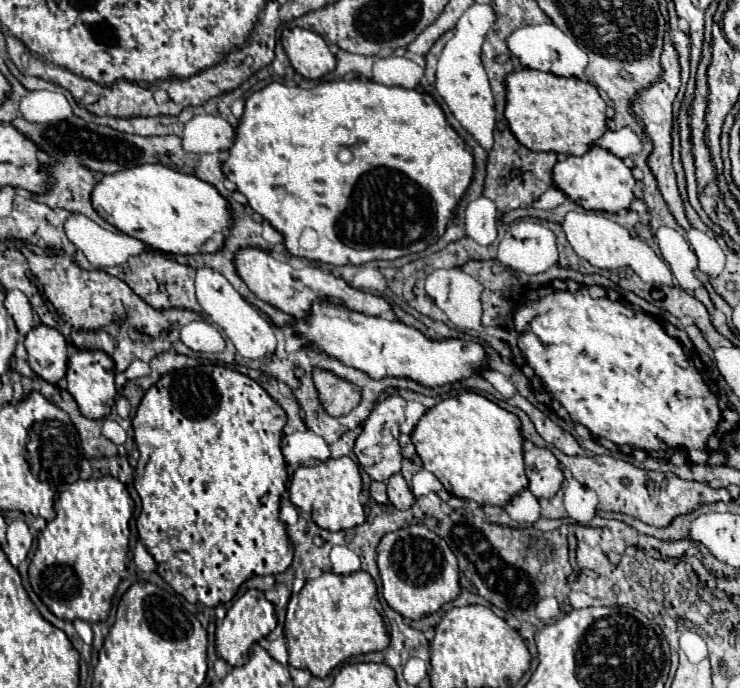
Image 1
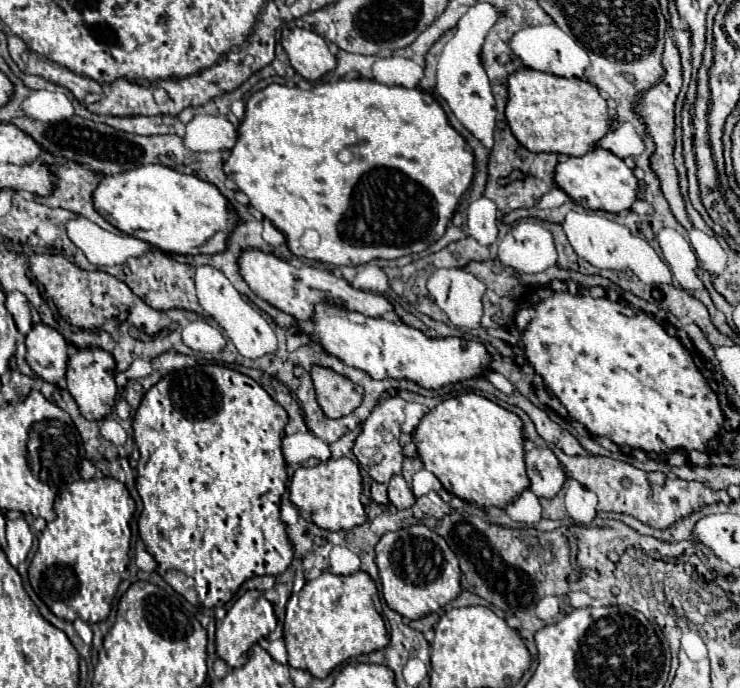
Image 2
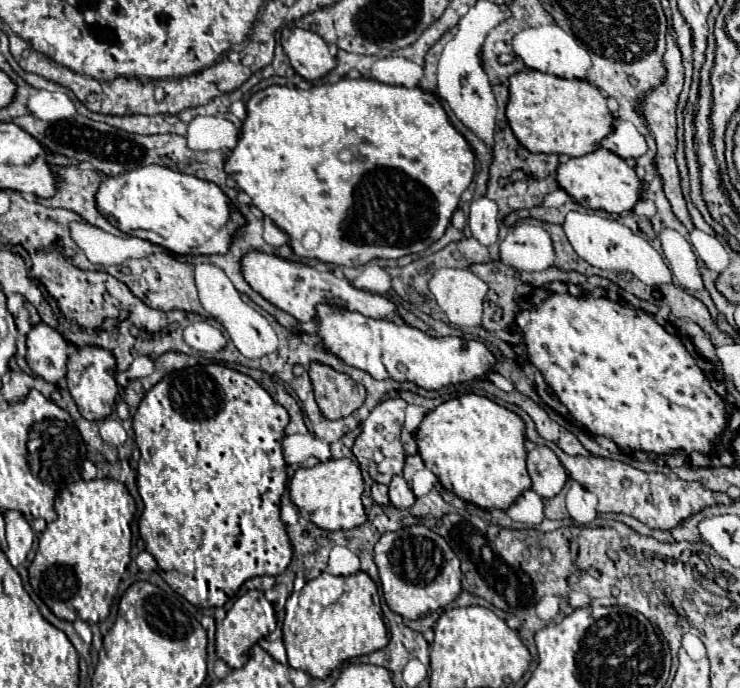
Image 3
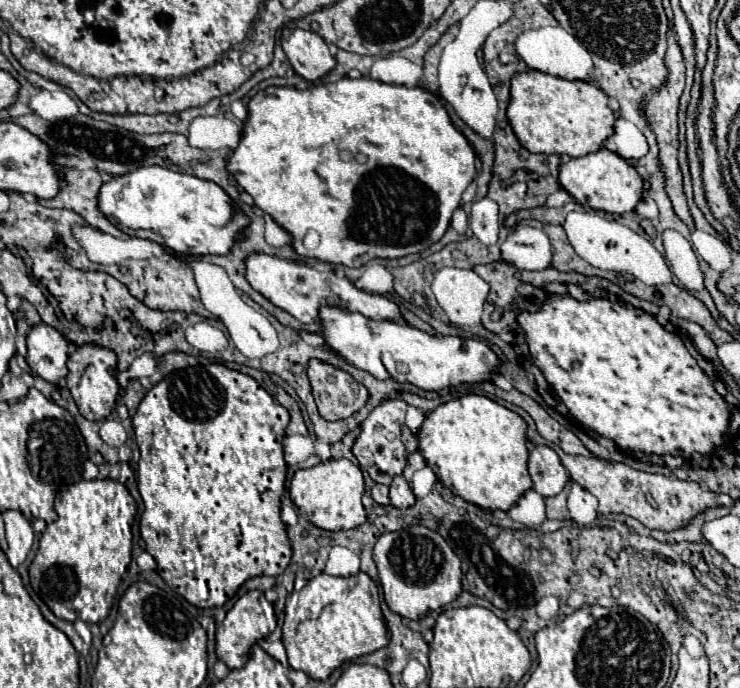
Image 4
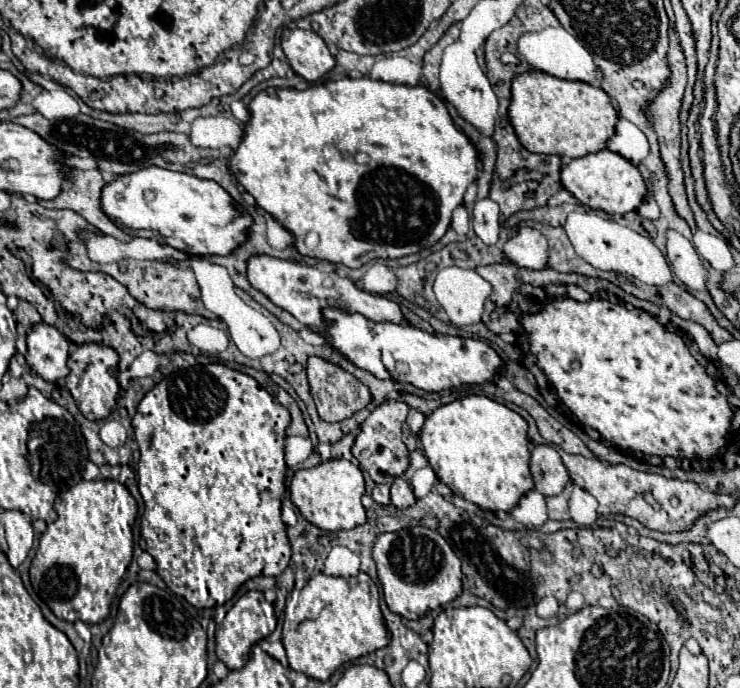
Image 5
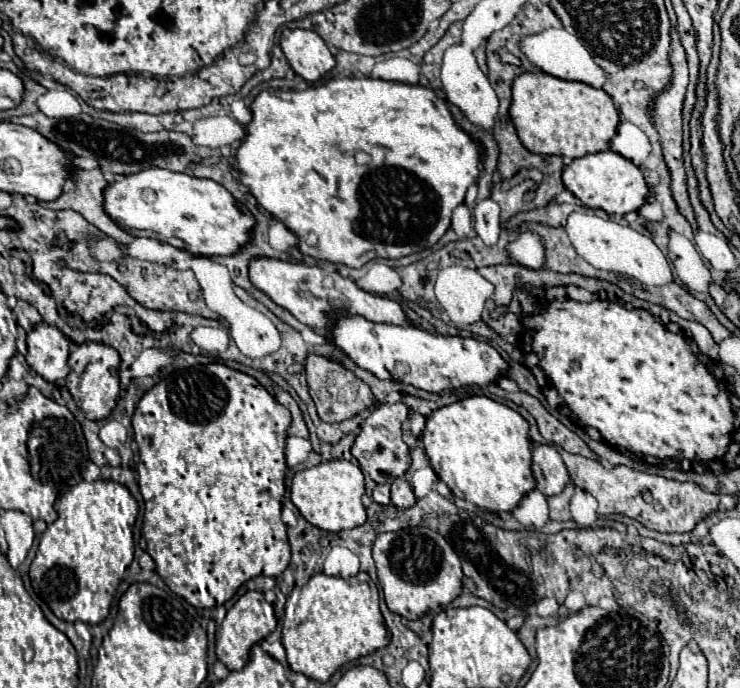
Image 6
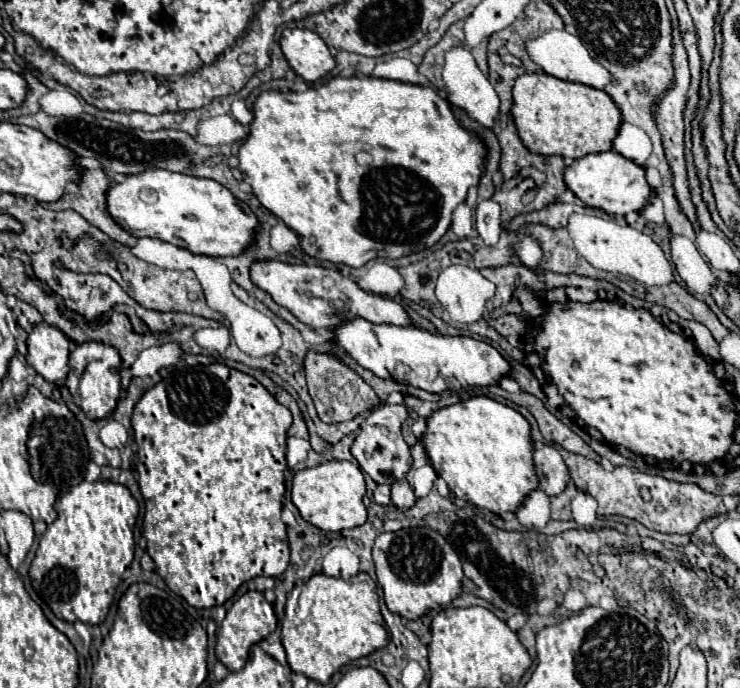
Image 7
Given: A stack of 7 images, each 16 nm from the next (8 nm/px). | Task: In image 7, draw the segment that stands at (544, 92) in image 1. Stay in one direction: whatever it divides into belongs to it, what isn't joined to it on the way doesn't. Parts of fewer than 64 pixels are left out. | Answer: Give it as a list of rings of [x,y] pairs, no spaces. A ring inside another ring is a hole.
[[[532,72],[532,74],[522,74],[516,78],[514,88],[512,88],[512,118],[514,124],[520,132],[520,140],[524,146],[534,152],[534,154],[556,154],[556,156],[568,156],[568,158],[582,158],[592,152],[606,152],[612,146],[614,136],[618,134],[618,126],[622,122],[620,110],[612,102],[612,98],[604,90],[588,88],[586,84],[576,84],[576,82],[566,82],[560,78],[554,78],[546,72]]]

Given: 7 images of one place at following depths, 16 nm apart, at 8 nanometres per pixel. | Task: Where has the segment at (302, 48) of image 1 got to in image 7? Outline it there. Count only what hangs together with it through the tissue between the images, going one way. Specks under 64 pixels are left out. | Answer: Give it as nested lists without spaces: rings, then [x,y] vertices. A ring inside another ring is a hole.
[[[286,28],[282,32],[280,46],[290,68],[306,82],[316,82],[336,64],[324,40],[312,30]]]

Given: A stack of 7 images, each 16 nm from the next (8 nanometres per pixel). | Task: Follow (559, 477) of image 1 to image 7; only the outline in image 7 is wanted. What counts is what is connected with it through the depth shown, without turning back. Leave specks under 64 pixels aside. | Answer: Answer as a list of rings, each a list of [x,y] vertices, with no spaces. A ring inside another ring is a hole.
[[[534,444],[534,472],[538,476],[538,490],[548,496],[560,494],[570,482],[570,472],[554,446]]]

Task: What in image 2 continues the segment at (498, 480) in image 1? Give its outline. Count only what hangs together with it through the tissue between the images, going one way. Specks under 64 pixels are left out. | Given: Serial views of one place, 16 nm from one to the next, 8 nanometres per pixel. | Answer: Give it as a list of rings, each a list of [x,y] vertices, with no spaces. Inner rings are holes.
[[[464,392],[456,398],[442,400],[422,416],[412,440],[424,468],[430,470],[448,492],[462,500],[476,502],[482,508],[506,508],[528,488],[520,418],[480,394]]]

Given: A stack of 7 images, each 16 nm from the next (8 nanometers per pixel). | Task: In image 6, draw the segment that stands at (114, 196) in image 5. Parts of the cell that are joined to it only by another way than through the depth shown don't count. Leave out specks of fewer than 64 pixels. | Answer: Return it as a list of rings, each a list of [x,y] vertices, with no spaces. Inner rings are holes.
[[[156,166],[110,182],[102,196],[104,212],[130,236],[156,238],[194,256],[230,256],[254,224],[254,216],[218,182]]]

